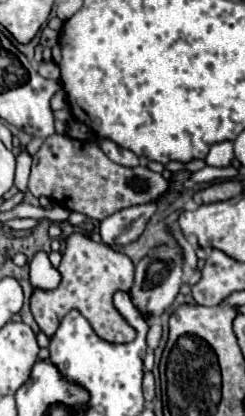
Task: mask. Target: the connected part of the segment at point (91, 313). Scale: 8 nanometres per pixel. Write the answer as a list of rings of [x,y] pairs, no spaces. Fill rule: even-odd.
[[[74,232],[74,234],[70,234],[66,238],[66,246],[64,246],[64,252],[62,252],[62,262],[58,266],[58,272],[60,272],[62,280],[60,280],[60,284],[54,290],[34,288],[34,292],[30,296],[32,316],[38,322],[40,330],[48,338],[56,332],[58,324],[62,322],[62,318],[74,308],[84,318],[88,318],[88,322],[92,324],[92,328],[96,330],[96,334],[100,338],[104,338],[108,342],[118,342],[118,344],[134,340],[136,332],[124,322],[124,318],[118,314],[118,310],[112,304],[114,292],[118,292],[118,290],[128,292],[130,290],[130,282],[134,282],[134,276],[130,274],[130,258],[126,254],[110,248],[104,242],[94,242],[82,232]],[[98,318],[100,320],[108,320],[110,318],[112,322],[98,322]]]

